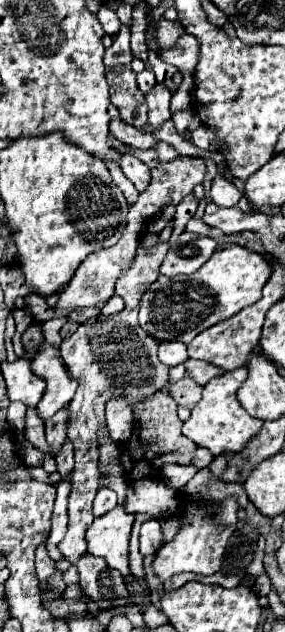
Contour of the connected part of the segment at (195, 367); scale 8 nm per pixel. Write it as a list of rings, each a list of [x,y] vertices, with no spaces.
[[[189,359],[183,365],[185,365],[185,375],[189,375],[199,385],[205,385],[211,377],[217,377],[223,373],[223,369],[213,369],[213,365],[197,359]]]

